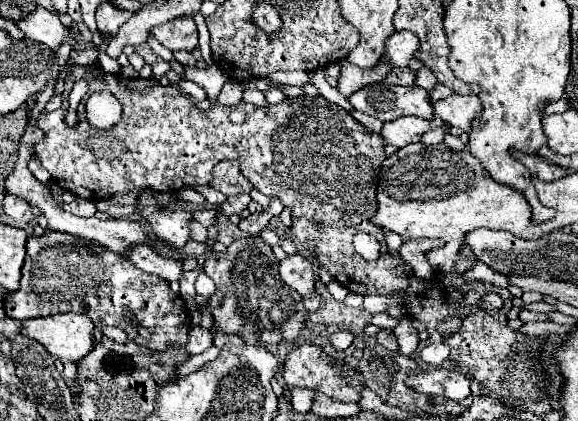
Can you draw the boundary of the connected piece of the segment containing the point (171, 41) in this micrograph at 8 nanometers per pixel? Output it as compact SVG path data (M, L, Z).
M178 17L152 29L152 35L170 51L192 51L198 45L198 29L192 17Z

